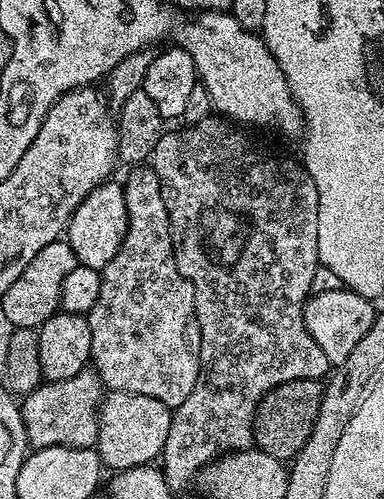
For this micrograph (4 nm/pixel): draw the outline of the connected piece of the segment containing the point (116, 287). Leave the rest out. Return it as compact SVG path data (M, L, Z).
M151 168L134 170L137 171L123 182L129 216L127 236L119 252L115 252L115 260L100 270L99 300L95 300L95 308L87 315L91 324L91 366L109 390L151 396L167 407L176 408L191 396L191 388L195 388L201 374L201 329L195 316L193 286L177 267L173 230L169 226L167 204L163 204L159 176Z

